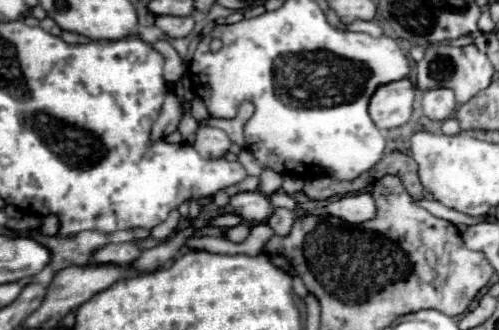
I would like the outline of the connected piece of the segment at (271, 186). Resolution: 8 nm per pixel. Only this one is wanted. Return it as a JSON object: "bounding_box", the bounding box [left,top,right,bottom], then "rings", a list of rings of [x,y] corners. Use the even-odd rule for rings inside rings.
{"bounding_box":[259,168,283,196],"rings":[[[267,168],[267,170],[263,170],[263,174],[259,178],[261,178],[261,184],[267,184],[267,188],[261,186],[263,192],[267,192],[267,196],[281,190],[281,184],[283,184],[283,174],[281,172],[275,172],[275,170]]]}

